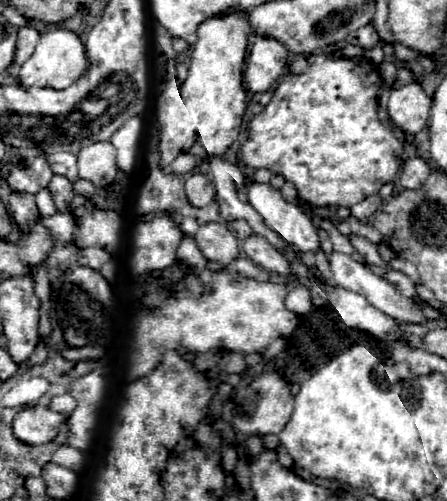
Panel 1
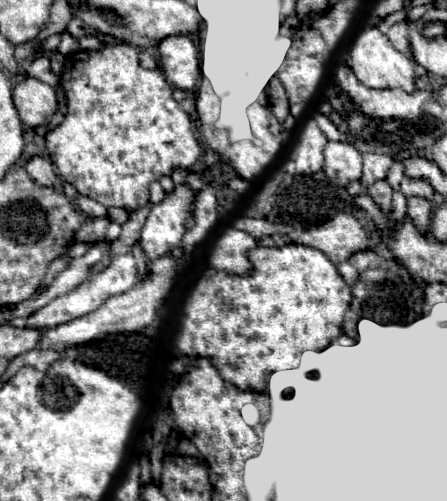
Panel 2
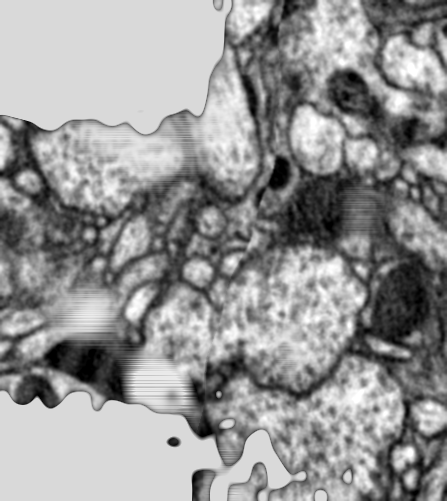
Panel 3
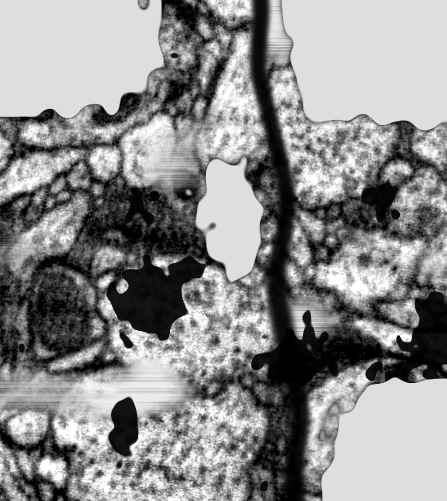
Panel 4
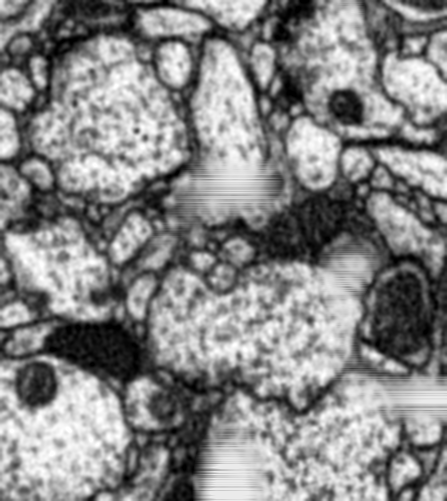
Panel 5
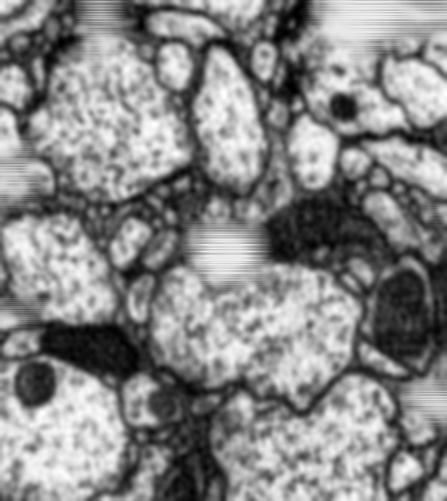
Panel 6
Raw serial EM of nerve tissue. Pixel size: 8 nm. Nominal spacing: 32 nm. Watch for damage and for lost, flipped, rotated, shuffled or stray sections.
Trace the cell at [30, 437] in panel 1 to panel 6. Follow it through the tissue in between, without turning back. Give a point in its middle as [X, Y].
[417, 428]

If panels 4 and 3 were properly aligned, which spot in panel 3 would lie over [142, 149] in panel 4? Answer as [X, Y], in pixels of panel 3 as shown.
[320, 138]

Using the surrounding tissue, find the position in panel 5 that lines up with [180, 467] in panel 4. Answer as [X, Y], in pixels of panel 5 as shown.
[289, 471]

